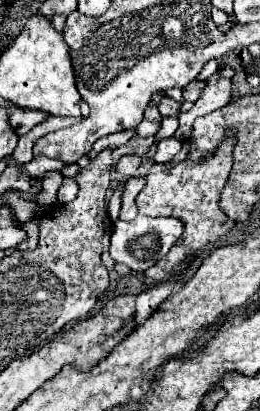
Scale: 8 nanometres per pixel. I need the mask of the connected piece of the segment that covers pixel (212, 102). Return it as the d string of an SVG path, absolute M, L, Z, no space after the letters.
M219 65L219 69L207 79L203 91L201 91L201 97L193 103L193 107L179 115L179 129L175 133L175 137L179 141L185 139L185 135L189 135L189 127L193 125L193 121L199 117L199 115L207 115L211 111L217 111L221 107L225 107L229 101L231 101L231 95L233 95L233 81L231 79L225 79L219 75L223 67Z

